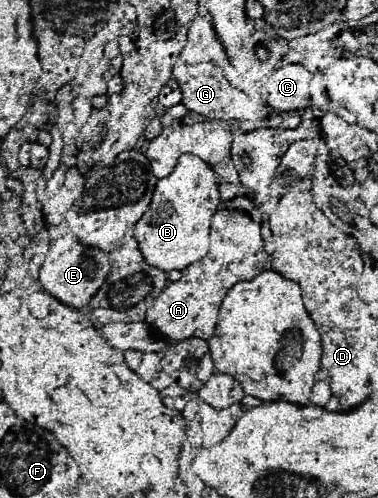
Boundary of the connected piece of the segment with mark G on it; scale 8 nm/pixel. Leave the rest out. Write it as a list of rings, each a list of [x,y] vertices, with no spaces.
[[[178,59],[172,67],[172,77],[184,95],[184,105],[194,115],[202,117],[214,117],[214,119],[256,119],[258,107],[254,101],[250,101],[244,93],[232,89],[228,81],[224,79],[224,73],[218,65],[212,61],[200,61],[198,65],[186,65],[182,59]]]

